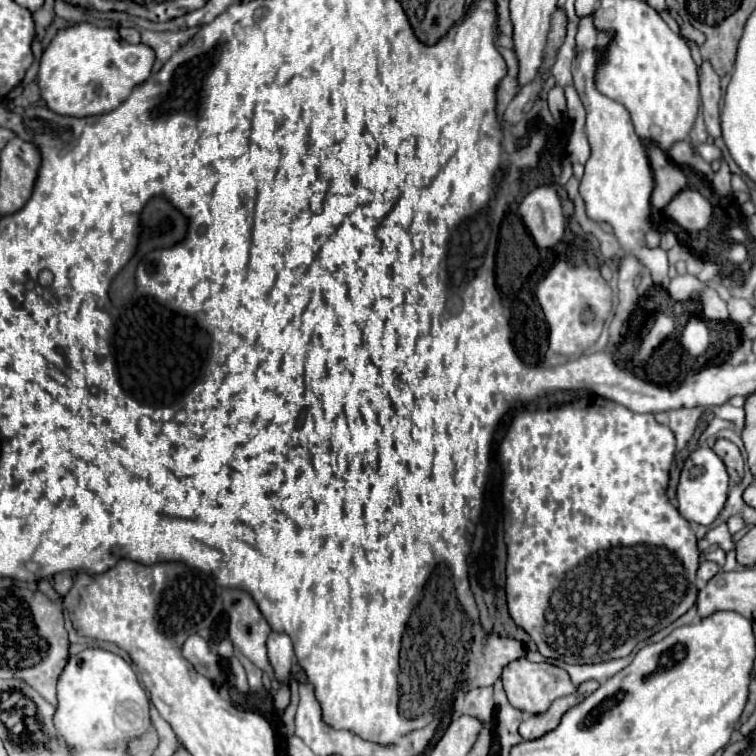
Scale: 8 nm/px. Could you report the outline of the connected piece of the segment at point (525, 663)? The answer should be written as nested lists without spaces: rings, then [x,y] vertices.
[[[526,657],[512,661],[504,671],[502,671],[502,683],[504,683],[504,691],[512,703],[512,707],[526,711],[530,715],[538,715],[548,711],[548,707],[566,695],[576,693],[576,685],[570,681],[570,675],[562,669],[556,667],[552,663],[532,663]]]

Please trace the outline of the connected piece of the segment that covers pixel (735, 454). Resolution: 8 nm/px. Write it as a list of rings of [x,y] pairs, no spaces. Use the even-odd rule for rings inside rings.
[[[716,439],[712,449],[724,461],[724,465],[726,465],[726,469],[730,473],[732,483],[738,483],[742,479],[742,475],[744,475],[744,459],[742,459],[740,449],[734,443],[724,441],[724,439]]]

